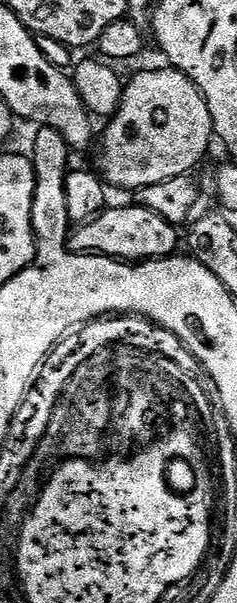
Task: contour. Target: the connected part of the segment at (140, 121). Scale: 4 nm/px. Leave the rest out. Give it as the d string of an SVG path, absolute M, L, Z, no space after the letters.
M171 66L163 67L129 79L119 110L107 121L98 172L113 189L139 190L195 173L196 163L214 144L210 110L202 94L189 76Z

